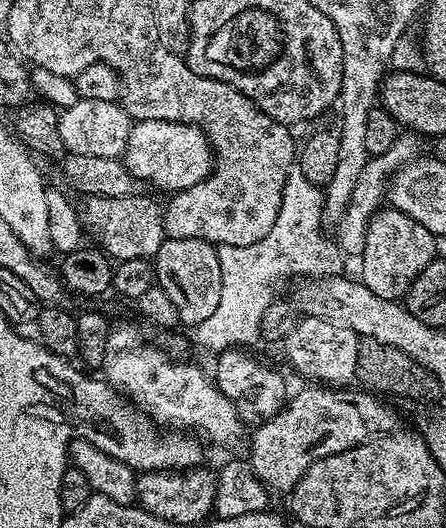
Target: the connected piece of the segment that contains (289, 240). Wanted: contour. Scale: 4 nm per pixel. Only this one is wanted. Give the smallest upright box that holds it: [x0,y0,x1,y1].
[193,170,326,354]

